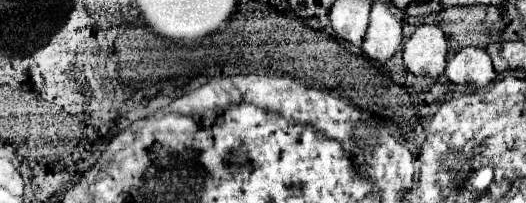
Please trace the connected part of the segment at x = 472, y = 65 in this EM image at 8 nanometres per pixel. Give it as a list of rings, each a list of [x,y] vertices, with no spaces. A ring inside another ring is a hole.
[[[464,47],[460,49],[446,65],[444,75],[452,83],[474,83],[476,87],[486,87],[496,79],[496,71],[492,67],[492,59],[486,49]]]

